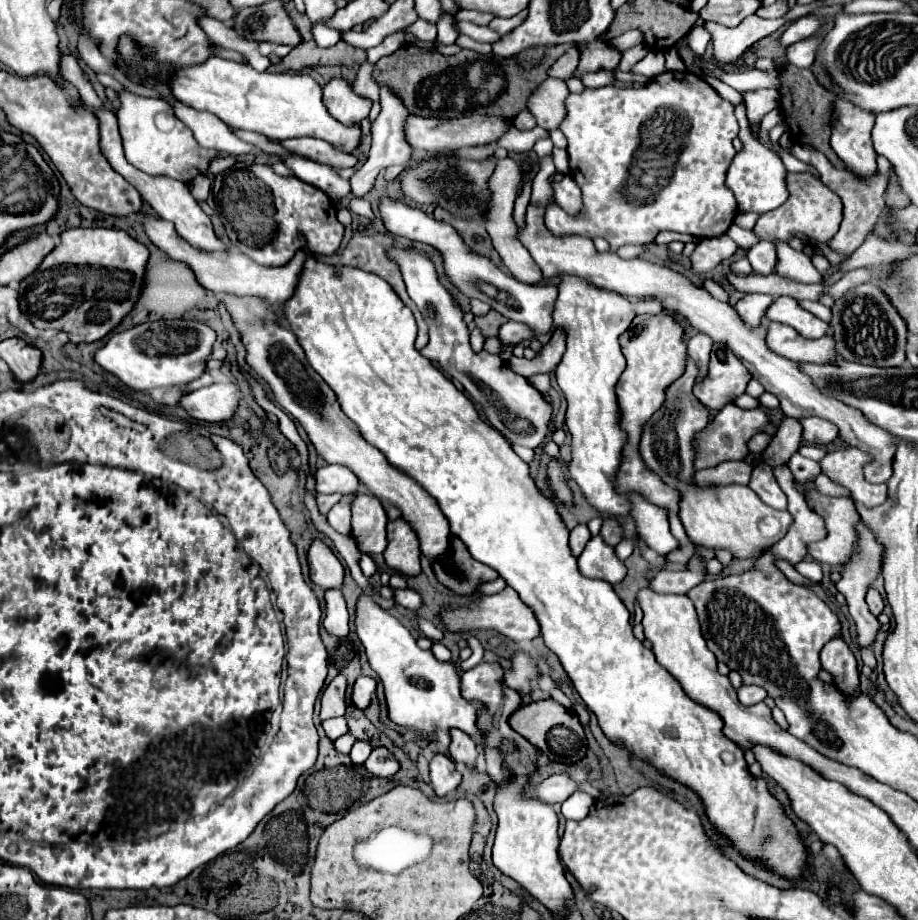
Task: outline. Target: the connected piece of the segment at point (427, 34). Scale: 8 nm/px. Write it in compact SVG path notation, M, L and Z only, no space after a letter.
M417 20L413 26L409 26L405 32L413 32L419 40L429 40L429 42L435 42L437 38L437 28L433 22L427 22L427 20Z

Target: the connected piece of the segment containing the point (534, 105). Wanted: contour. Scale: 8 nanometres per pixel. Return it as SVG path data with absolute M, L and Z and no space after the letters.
M547 78L539 90L529 98L527 108L535 114L537 126L555 130L565 116L563 100L567 98L567 84L559 78Z

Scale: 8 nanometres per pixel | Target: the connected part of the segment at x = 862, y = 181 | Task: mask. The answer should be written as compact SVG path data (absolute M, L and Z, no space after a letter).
M793 144L791 154L803 162L813 164L821 172L821 180L843 200L843 226L839 228L839 234L835 234L835 238L829 242L829 248L843 252L843 254L855 252L865 242L865 238L873 232L875 224L879 222L881 210L885 208L885 188L887 188L889 176L877 172L871 178L859 178L851 170L837 170L827 160L825 154L821 154L819 150L813 150L811 146L803 146L803 144Z

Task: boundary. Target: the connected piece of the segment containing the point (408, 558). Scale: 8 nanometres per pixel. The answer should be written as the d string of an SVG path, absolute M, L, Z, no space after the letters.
M403 518L391 520L387 524L387 550L385 550L385 562L389 568L405 574L405 576L417 576L421 572L419 566L419 538L415 536L417 532L411 530L409 522Z

